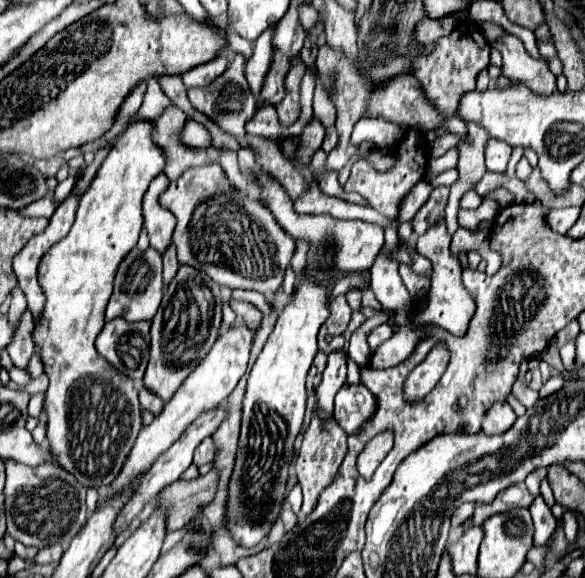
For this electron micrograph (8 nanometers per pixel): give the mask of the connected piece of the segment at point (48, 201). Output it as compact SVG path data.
M48 194L48 196L44 196L42 200L32 202L32 204L26 206L24 210L20 210L20 214L24 214L24 216L44 216L44 218L52 218L52 214L56 212L58 206L60 206L60 202L56 202L54 196Z

